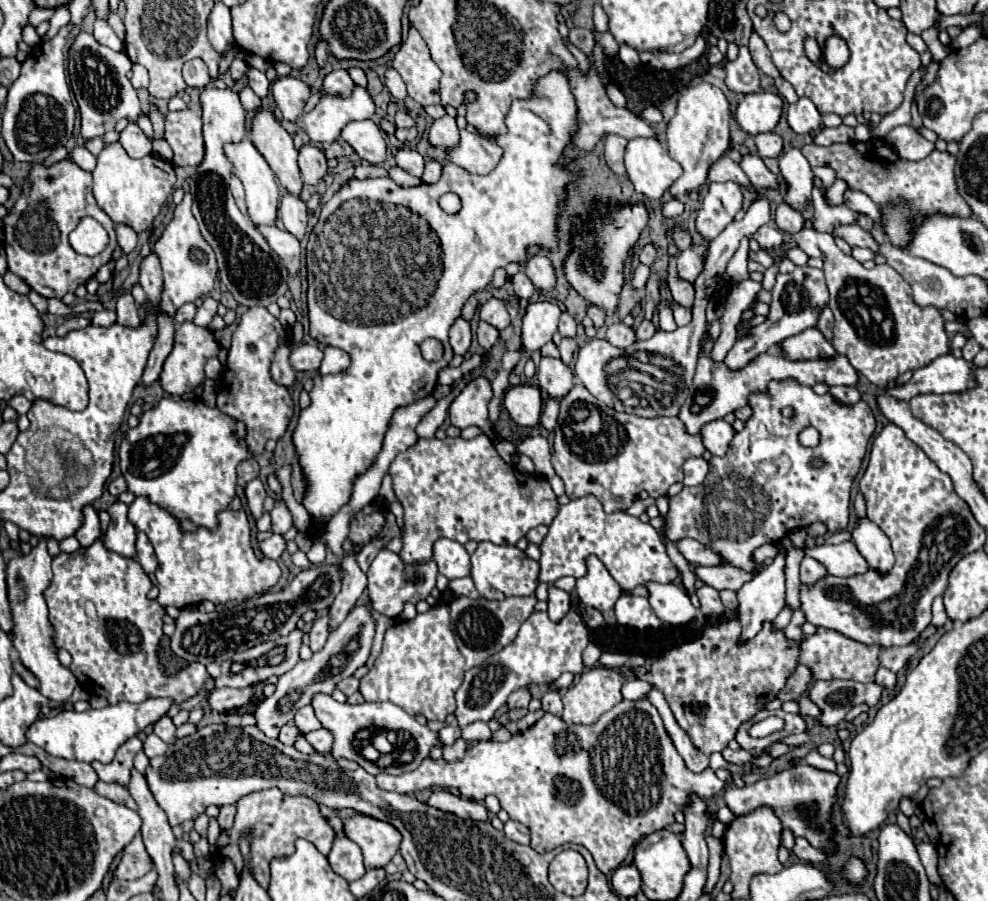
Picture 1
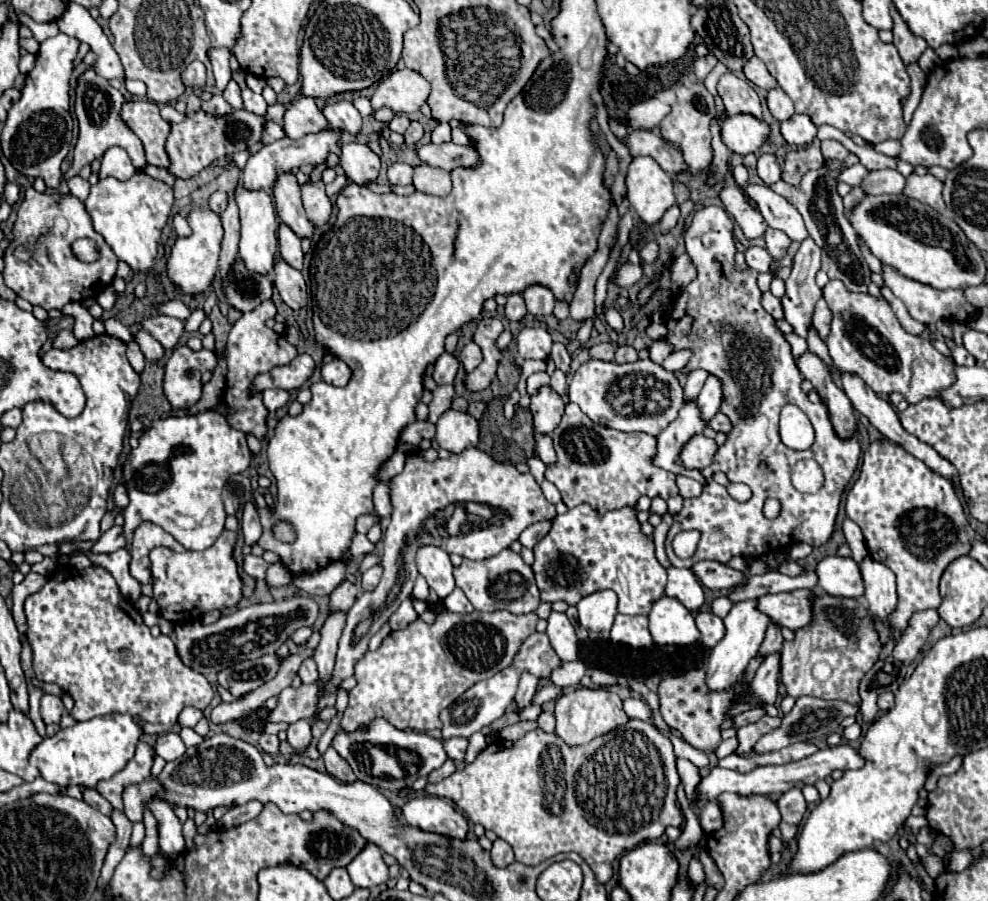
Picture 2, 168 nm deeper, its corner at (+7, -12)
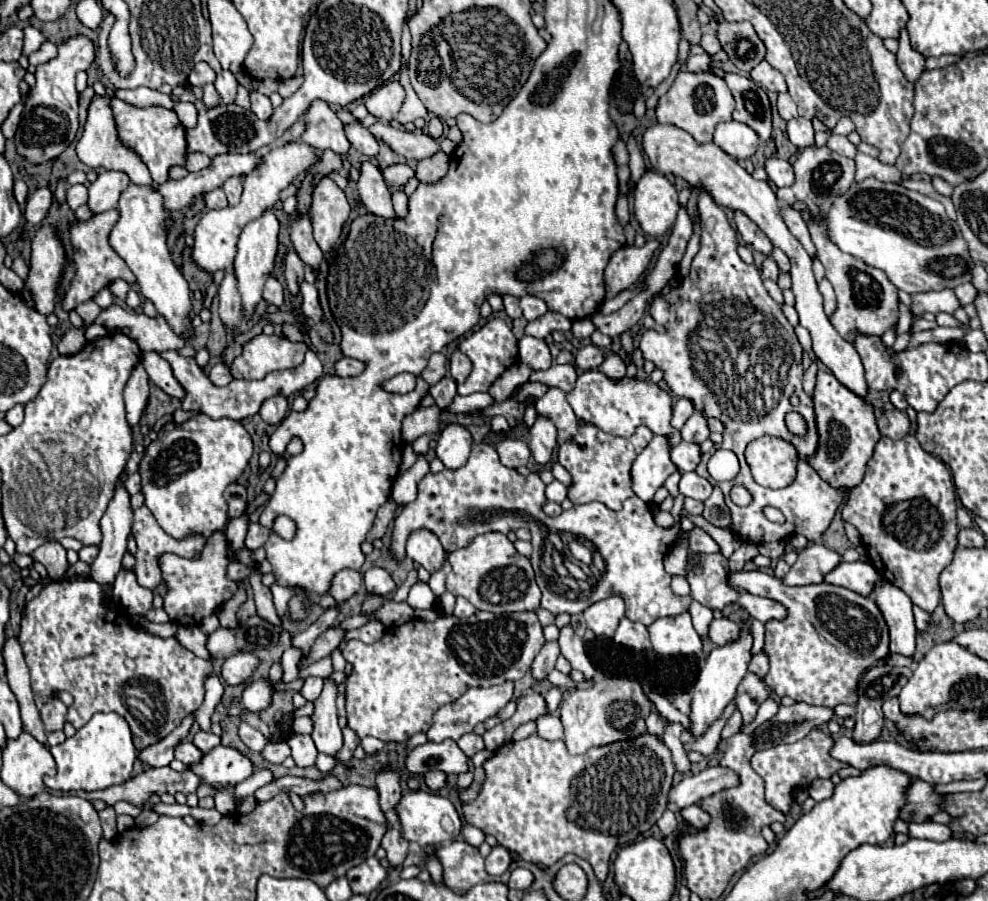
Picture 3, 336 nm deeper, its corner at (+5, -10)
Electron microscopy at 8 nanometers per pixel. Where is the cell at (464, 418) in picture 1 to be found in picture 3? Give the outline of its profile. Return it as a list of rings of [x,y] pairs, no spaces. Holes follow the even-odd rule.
[[[447,425],[441,431],[441,437],[437,441],[437,457],[441,459],[441,463],[445,465],[445,469],[459,469],[467,463],[469,455],[471,455],[471,433],[461,427],[461,425]]]

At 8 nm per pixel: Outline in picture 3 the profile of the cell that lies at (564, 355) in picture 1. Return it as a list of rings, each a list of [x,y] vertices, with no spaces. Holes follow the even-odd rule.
[[[551,387],[541,399],[535,401],[537,415],[547,417],[555,427],[559,441],[571,441],[579,429],[579,419],[575,417],[571,405],[567,405],[565,393],[557,387]]]

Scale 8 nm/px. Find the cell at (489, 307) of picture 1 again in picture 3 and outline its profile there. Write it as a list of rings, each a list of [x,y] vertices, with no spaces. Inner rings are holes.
[[[493,317],[481,329],[477,329],[469,337],[465,337],[459,343],[459,351],[465,353],[473,363],[473,369],[471,369],[469,377],[465,379],[465,383],[459,385],[459,395],[471,395],[471,393],[479,393],[479,391],[489,391],[493,381],[497,377],[501,377],[503,371],[509,369],[517,361],[517,337],[513,335],[511,327],[503,319]]]

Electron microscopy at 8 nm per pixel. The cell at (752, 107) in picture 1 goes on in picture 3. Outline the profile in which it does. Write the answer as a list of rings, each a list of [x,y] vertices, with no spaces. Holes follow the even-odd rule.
[[[727,121],[717,125],[713,143],[733,159],[751,159],[759,147],[759,135],[749,125]]]

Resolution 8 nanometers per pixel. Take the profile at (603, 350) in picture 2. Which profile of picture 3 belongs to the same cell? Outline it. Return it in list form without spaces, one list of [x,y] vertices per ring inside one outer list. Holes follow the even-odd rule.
[[[587,345],[581,347],[575,355],[575,367],[589,371],[589,369],[597,369],[603,363],[603,353],[595,347],[595,345]]]

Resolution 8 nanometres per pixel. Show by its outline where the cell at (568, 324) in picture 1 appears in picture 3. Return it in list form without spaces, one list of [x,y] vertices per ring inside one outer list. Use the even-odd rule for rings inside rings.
[[[553,363],[551,369],[545,369],[545,371],[535,371],[531,373],[529,381],[537,381],[537,383],[543,383],[547,387],[559,387],[561,391],[571,391],[575,387],[575,381],[577,381],[577,373],[575,373],[575,367],[571,363],[567,365],[557,365]]]

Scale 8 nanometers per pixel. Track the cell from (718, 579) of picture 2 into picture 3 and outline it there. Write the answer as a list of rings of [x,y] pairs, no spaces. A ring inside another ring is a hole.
[[[739,571],[733,573],[729,581],[753,595],[769,597],[787,609],[783,621],[765,623],[763,653],[771,665],[765,677],[769,689],[779,697],[789,695],[809,705],[855,705],[859,677],[889,655],[889,629],[871,597],[829,583],[789,587],[775,575],[761,571]]]

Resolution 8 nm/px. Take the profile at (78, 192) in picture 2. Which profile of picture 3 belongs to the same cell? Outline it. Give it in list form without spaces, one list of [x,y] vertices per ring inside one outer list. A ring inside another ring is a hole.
[[[73,185],[67,189],[67,205],[75,211],[79,205],[87,203],[87,187],[85,185]]]

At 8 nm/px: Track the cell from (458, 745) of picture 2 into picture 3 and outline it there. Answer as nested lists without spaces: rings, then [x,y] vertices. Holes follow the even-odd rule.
[[[475,733],[463,735],[463,737],[457,741],[457,745],[463,749],[463,753],[467,753],[467,757],[473,757],[477,751],[485,749],[483,737],[481,737],[481,735],[475,735]]]

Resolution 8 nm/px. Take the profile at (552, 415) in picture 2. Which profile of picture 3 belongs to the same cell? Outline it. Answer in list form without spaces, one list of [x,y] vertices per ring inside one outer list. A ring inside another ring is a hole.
[[[537,417],[529,435],[531,435],[529,449],[531,449],[533,459],[537,461],[539,467],[547,467],[553,461],[553,451],[557,449],[557,429],[555,429],[555,425],[545,417]]]

